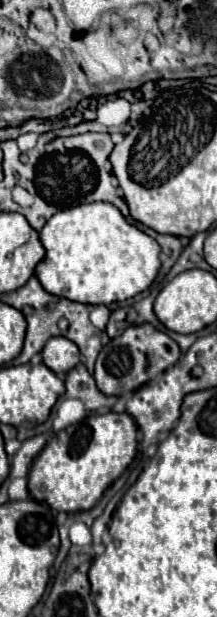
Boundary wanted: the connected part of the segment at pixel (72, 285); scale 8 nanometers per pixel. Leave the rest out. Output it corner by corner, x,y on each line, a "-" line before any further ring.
89,202
81,206
73,206
69,210
57,212
53,218
47,220
47,224
41,230
41,242
47,250
45,258
37,264
35,276
41,282
41,286
57,294
61,298
83,302
83,304
111,304
111,302
123,302
127,298
133,298
135,294
147,290
153,280
159,274
161,268
161,246
141,232
137,226
129,224
125,216
109,202

